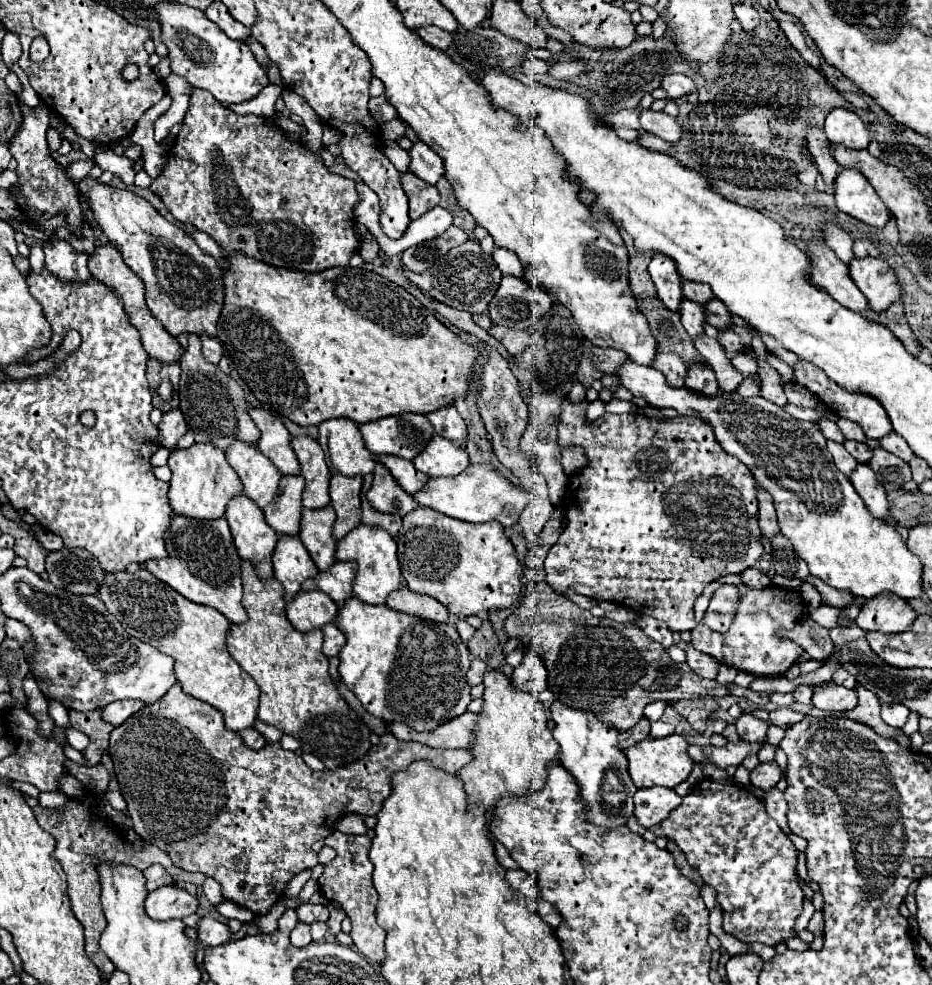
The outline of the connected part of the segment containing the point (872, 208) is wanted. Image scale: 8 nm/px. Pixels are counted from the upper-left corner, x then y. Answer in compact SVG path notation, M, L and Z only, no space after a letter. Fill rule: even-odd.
M842 170L838 174L834 198L840 212L846 212L868 226L884 228L890 220L890 210L858 170Z

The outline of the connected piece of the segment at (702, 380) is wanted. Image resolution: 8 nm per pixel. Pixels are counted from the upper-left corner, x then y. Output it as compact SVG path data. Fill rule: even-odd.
M694 362L688 370L688 378L686 378L686 388L694 390L698 394L706 394L710 398L714 398L714 394L718 394L718 382L714 378L712 368L708 368L706 364L698 364Z

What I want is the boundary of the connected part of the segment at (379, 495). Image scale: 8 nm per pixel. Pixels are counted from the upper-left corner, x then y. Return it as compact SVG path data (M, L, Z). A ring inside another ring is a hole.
M376 464L374 482L372 488L368 490L368 500L378 512L386 512L394 516L406 516L418 506L414 498L396 484L390 470L386 470L382 464Z

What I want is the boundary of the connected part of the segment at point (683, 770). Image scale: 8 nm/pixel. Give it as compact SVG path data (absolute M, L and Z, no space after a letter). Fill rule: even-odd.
M672 734L672 736L666 736L662 740L654 740L654 738L648 738L648 740L642 740L634 746L630 746L626 752L626 758L628 758L628 772L634 780L634 784L638 788L652 788L652 786L666 786L666 788L676 788L678 784L682 784L690 772L692 772L692 766L694 766L694 760L690 758L688 754L688 740L684 736L678 736L678 734Z

